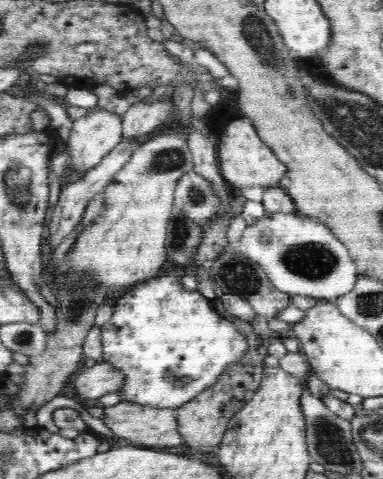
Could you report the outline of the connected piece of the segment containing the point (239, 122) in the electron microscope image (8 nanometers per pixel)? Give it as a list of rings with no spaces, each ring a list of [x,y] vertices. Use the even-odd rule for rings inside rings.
[[[234,119],[222,130],[220,144],[217,148],[217,162],[221,175],[228,182],[231,190],[238,191],[251,186],[274,187],[287,174],[287,164],[275,155],[275,152],[264,144],[263,139],[251,122],[246,119]]]

